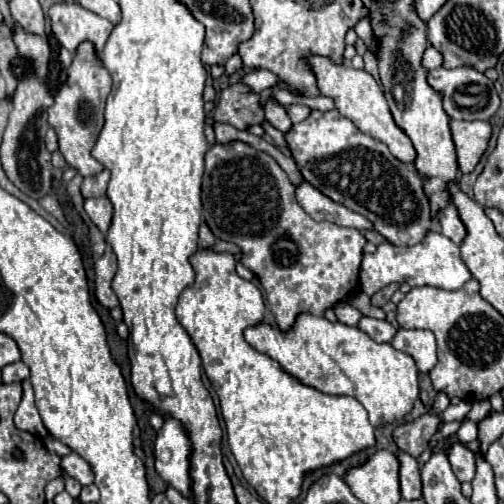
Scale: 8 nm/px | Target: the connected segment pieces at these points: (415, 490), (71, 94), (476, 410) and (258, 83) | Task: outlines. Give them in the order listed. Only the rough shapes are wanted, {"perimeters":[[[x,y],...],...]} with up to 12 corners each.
{"perimeters":[[[404,451],[400,461],[400,491],[404,499],[420,499],[418,461]],[[82,41],[48,109],[60,153],[82,177],[112,79]],[[488,399],[474,401],[468,419],[480,422],[492,407]],[[254,69],[242,81],[258,93],[280,83],[274,73]]]}

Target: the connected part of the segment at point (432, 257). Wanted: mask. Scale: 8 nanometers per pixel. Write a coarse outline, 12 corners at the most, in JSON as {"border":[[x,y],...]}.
{"border":[[436,229],[414,247],[390,241],[364,255],[370,297],[390,283],[454,291],[472,275]]}

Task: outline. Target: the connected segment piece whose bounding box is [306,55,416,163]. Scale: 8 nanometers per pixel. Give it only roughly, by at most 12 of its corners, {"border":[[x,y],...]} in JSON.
{"border":[[308,55],[320,93],[396,159],[414,147],[370,73]]}

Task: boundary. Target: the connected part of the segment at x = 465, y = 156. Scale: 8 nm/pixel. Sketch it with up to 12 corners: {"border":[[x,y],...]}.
{"border":[[450,121],[462,173],[488,149],[488,121]]}

